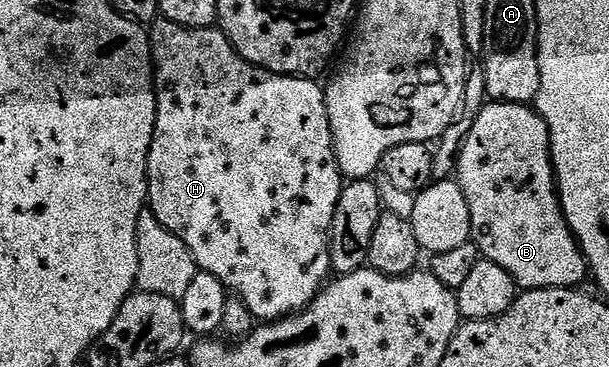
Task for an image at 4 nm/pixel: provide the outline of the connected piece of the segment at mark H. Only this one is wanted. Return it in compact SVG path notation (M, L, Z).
M166 18L156 19L155 23L150 25L149 39L151 41L151 59L155 70L155 129L153 130L153 142L149 146L149 154L147 155L147 204L149 211L157 218L157 222L161 222L161 226L165 226L165 230L169 230L173 234L177 234L177 238L181 238L181 242L185 242L185 246L189 246L189 254L193 254L195 266L198 271L213 274L213 278L218 280L227 287L228 293L234 294L243 300L245 306L252 312L254 319L259 322L270 322L273 320L281 320L284 316L290 316L297 312L302 312L307 305L314 302L316 296L323 291L328 283L329 277L332 275L331 266L331 226L333 224L333 214L339 205L339 196L343 193L345 177L339 170L339 163L335 160L335 147L333 146L333 134L329 126L329 110L327 109L327 98L322 87L318 88L316 81L311 78L302 76L279 76L275 72L266 72L263 68L256 68L250 64L245 58L241 58L237 54L237 50L231 44L231 39L224 33L219 31L218 27L210 28L186 28L180 24L174 24L173 21Z

